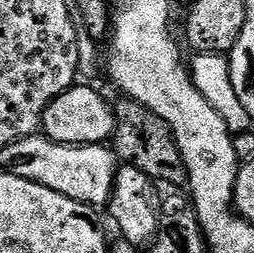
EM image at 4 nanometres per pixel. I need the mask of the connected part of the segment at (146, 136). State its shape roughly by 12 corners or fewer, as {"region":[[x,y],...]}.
{"region":[[135,99],[116,102],[120,164],[187,183],[171,126]]}

